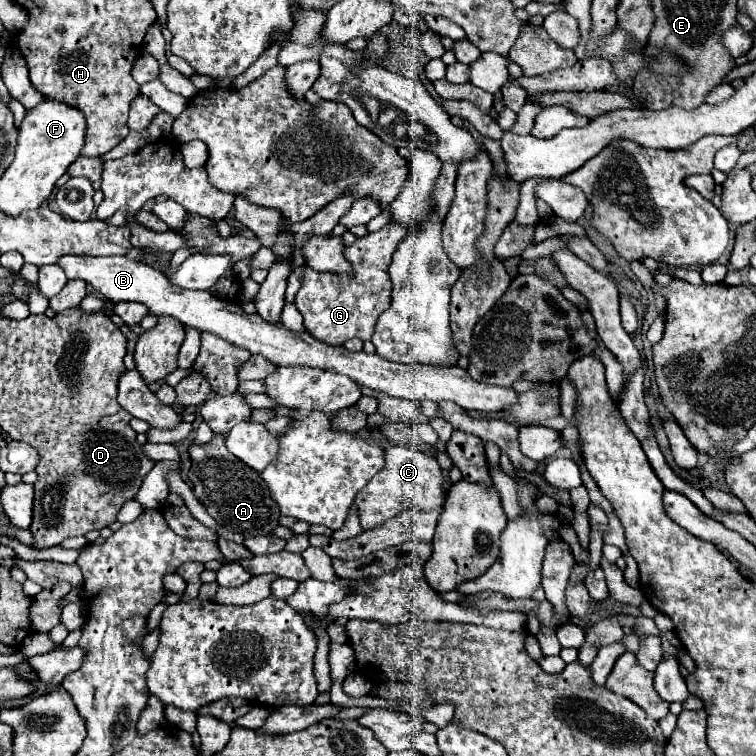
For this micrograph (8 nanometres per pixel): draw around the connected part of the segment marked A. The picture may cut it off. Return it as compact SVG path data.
M213 436L213 440L207 444L191 444L189 456L193 460L189 470L193 492L207 512L217 520L217 524L231 532L239 532L245 538L271 534L279 526L281 512L275 508L275 500L271 500L271 494L267 492L267 484L259 480L259 472L247 468L247 464L235 460L235 456L227 452L225 436Z

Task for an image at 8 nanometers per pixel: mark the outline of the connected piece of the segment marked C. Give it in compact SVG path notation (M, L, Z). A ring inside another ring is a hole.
M407 446L385 448L385 466L355 496L360 525L364 530L389 520L391 516L407 508L433 510L441 506L443 502L445 502L445 494L443 494L443 484L441 484L441 468L437 460Z

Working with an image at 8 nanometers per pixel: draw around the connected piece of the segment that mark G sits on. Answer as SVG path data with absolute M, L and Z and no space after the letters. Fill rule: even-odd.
M389 222L379 232L367 234L355 244L347 246L347 260L351 260L353 264L355 278L329 272L315 272L307 268L303 286L295 296L295 306L303 314L303 324L307 332L315 336L315 340L331 346L343 346L343 342L349 338L371 340L379 314L385 312L391 302L391 280L387 268L399 240L405 234L407 234L405 226Z

